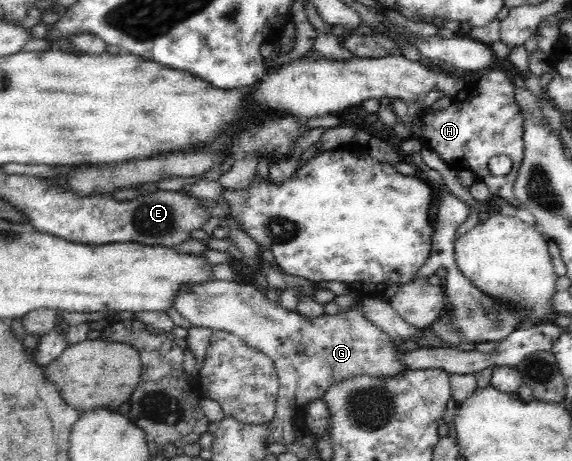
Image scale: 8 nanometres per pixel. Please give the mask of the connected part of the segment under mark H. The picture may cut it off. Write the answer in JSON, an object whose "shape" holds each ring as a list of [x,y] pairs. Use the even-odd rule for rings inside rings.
{"shape":[[[489,70],[487,74],[483,74],[476,81],[462,85],[461,92],[457,91],[455,102],[450,104],[447,110],[433,110],[429,114],[423,114],[419,118],[417,128],[419,125],[423,126],[425,144],[433,152],[437,152],[453,170],[476,172],[479,181],[487,185],[492,196],[499,196],[505,202],[509,202],[515,207],[521,207],[523,204],[515,198],[514,183],[524,157],[523,117],[520,116],[519,105],[515,105],[515,93],[511,94],[511,82],[513,79],[511,75],[507,76],[507,72]],[[493,156],[508,156],[512,160],[511,170],[505,176],[495,176],[489,171],[489,160]]]}

